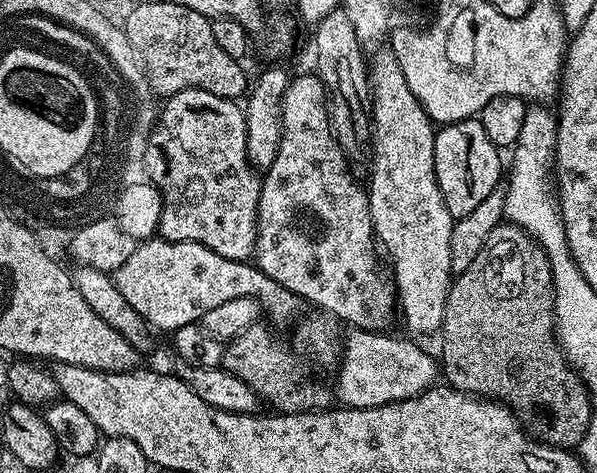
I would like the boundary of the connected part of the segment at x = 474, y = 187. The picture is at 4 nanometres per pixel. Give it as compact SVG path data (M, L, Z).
M474 117L458 123L444 124L434 134L433 152L437 184L454 220L467 217L467 213L474 211L487 198L487 193L494 191L502 182L502 152L495 145L491 145L491 140L488 139L480 118Z

